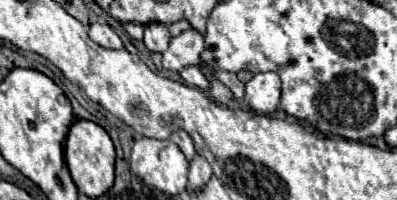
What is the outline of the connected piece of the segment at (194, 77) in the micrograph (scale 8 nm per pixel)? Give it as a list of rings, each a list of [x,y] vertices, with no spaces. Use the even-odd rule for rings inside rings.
[[[186,66],[184,70],[180,70],[180,76],[186,80],[186,84],[190,86],[196,86],[200,90],[208,90],[208,80],[204,78],[204,74],[196,68],[196,66]]]

